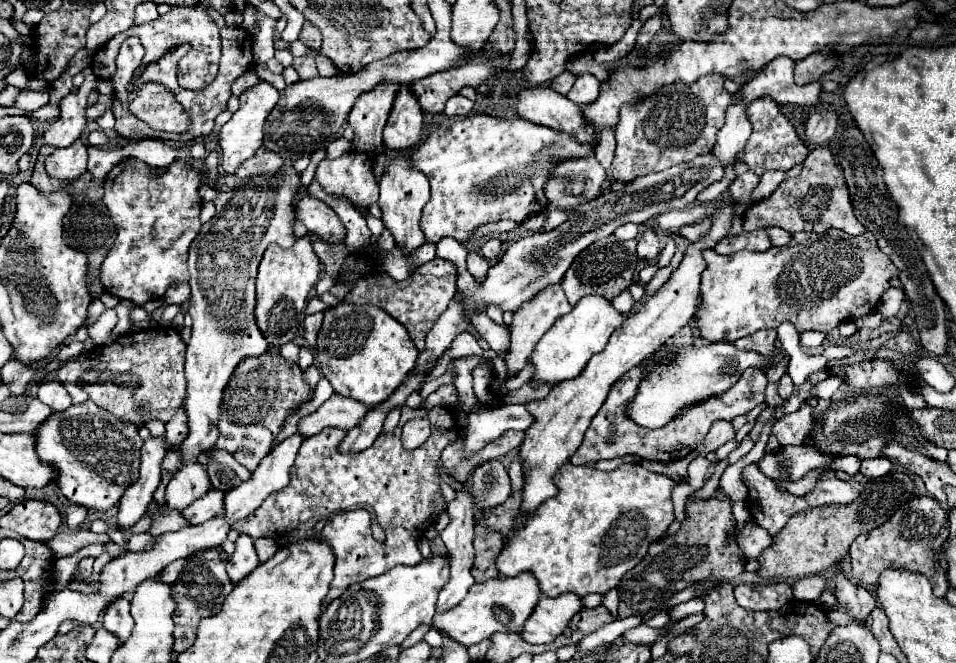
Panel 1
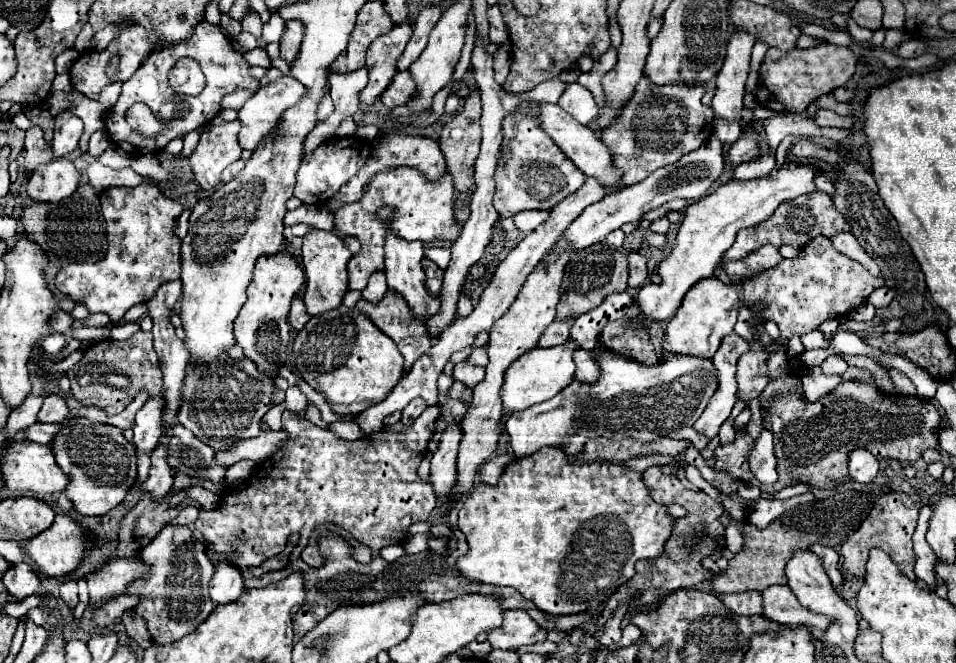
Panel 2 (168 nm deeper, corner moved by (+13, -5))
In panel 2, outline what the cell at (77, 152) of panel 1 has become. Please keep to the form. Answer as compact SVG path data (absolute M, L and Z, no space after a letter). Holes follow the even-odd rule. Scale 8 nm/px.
M54 159L48 165L40 165L26 185L28 197L40 203L58 203L70 197L80 181L80 173L70 159Z

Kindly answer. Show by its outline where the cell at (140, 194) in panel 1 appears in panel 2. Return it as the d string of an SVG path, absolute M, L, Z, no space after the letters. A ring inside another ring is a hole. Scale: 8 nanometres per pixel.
M144 183L138 187L106 189L100 193L100 207L106 221L106 255L96 263L72 263L62 267L56 275L56 289L68 295L74 303L82 303L90 313L106 313L112 323L118 323L130 307L146 303L162 283L176 281L180 277L180 239L174 235L174 221L182 213L182 205L166 199L158 185Z

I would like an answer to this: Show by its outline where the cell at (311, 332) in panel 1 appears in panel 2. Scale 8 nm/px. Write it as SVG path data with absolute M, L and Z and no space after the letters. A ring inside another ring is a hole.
M296 297L292 301L292 309L290 309L290 325L296 331L300 331L308 323L308 319L310 319L310 313L304 309L304 301L300 297Z

